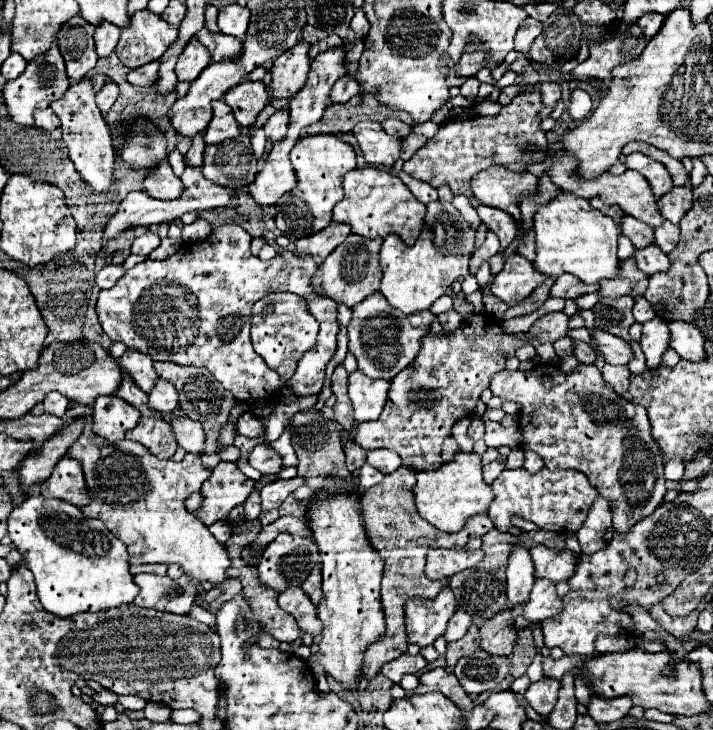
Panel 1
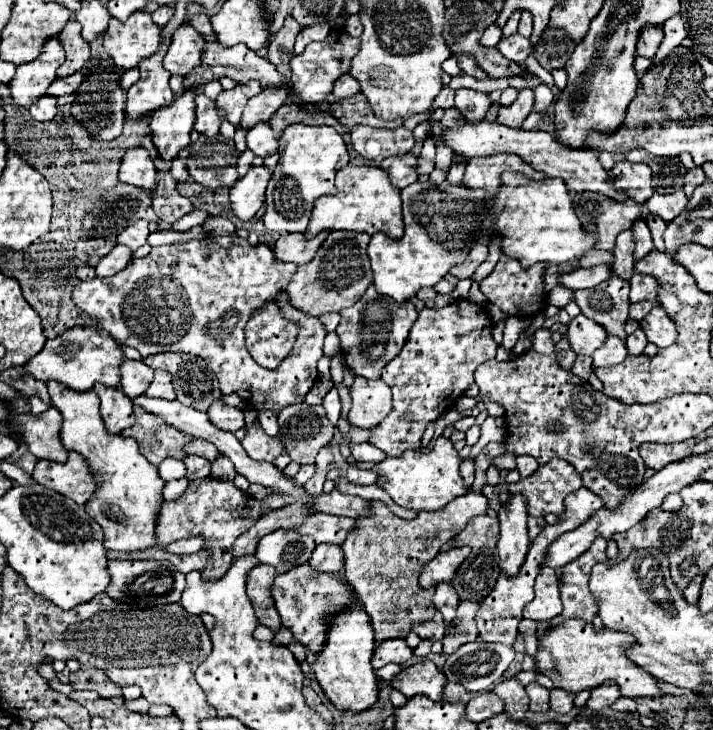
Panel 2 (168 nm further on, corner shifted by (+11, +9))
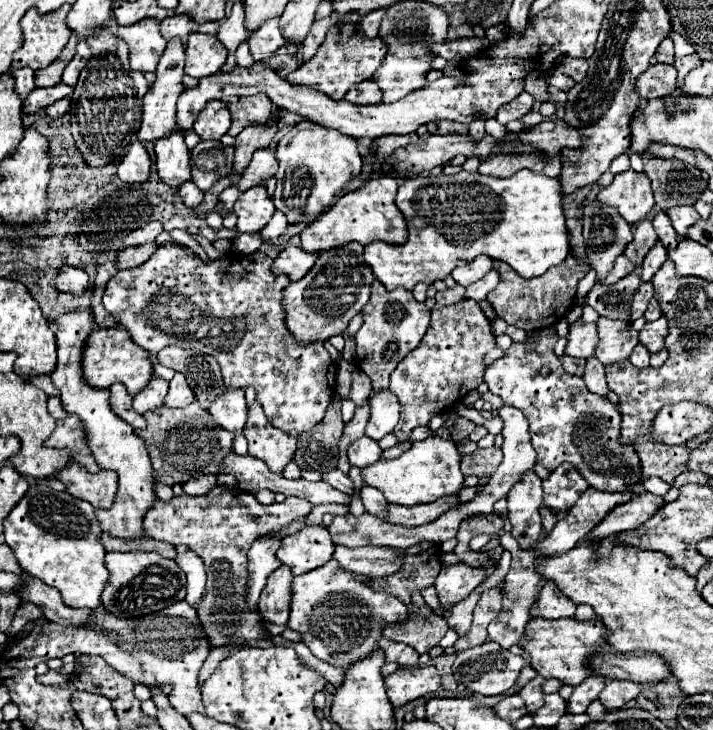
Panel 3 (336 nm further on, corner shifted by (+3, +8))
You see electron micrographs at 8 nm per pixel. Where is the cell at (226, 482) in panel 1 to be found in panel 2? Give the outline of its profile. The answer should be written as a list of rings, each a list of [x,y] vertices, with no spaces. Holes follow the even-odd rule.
[[[214,477],[190,481],[186,491],[174,499],[174,501],[162,501],[158,511],[158,523],[156,523],[156,539],[158,547],[168,547],[176,539],[188,539],[200,535],[204,539],[202,549],[210,551],[208,565],[200,571],[204,581],[216,581],[226,575],[230,569],[234,557],[232,557],[232,545],[234,541],[248,531],[264,513],[272,509],[280,509],[286,505],[286,499],[282,493],[270,493],[264,501],[258,501],[250,497],[248,493],[234,487],[230,481],[220,481]]]

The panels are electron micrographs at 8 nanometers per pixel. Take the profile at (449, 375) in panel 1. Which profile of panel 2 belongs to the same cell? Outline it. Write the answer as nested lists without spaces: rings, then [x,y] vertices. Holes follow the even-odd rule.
[[[456,299],[442,309],[424,307],[400,355],[382,369],[382,381],[392,389],[394,409],[388,419],[372,429],[370,443],[390,457],[400,457],[408,449],[420,451],[426,425],[456,405],[462,393],[474,383],[476,367],[492,359],[496,347],[492,339],[492,319],[484,307],[468,299]]]

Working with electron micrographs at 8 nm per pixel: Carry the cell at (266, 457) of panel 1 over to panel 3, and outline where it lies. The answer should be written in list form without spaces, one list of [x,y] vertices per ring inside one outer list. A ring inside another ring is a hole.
[[[258,402],[248,408],[248,422],[242,432],[248,440],[248,454],[266,462],[272,472],[282,472],[294,458],[296,438],[274,428]]]

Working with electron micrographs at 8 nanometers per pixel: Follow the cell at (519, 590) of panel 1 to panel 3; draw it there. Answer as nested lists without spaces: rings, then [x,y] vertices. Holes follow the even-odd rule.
[[[528,472],[520,484],[508,492],[508,520],[512,524],[512,536],[522,550],[530,550],[542,536],[540,504],[542,504],[542,480]]]

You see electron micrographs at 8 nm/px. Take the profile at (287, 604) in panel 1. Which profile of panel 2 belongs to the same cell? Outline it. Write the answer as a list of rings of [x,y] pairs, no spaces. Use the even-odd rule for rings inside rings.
[[[308,565],[294,567],[292,571],[278,575],[272,585],[272,597],[276,601],[282,627],[290,629],[294,639],[316,655],[320,653],[320,647],[324,647],[324,635],[328,635],[328,619],[332,613],[336,615],[336,611],[346,611],[356,603],[354,591],[342,571],[336,575],[316,575]]]

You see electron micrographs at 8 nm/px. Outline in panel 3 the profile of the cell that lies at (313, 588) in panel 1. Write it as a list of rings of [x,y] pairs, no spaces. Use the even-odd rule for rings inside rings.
[[[336,546],[334,560],[348,572],[364,576],[388,576],[400,568],[402,550],[392,548],[346,548]]]

